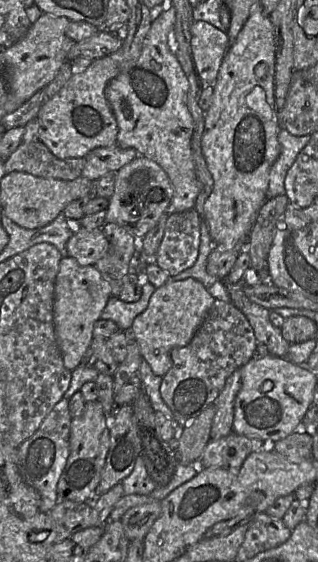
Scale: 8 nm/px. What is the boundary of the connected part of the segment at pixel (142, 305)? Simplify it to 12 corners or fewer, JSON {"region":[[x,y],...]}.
{"region":[[143,279],[141,298],[132,303],[111,296],[101,319],[131,331],[156,287]]}

